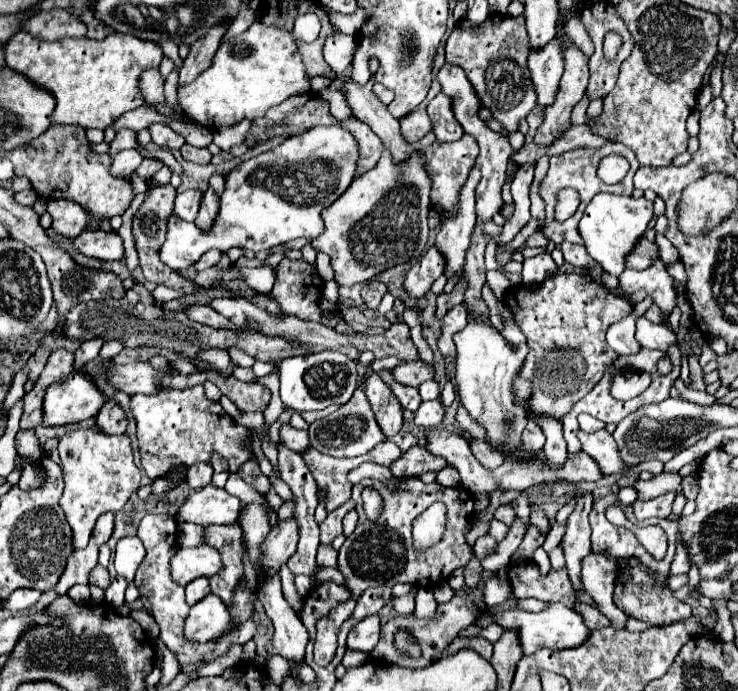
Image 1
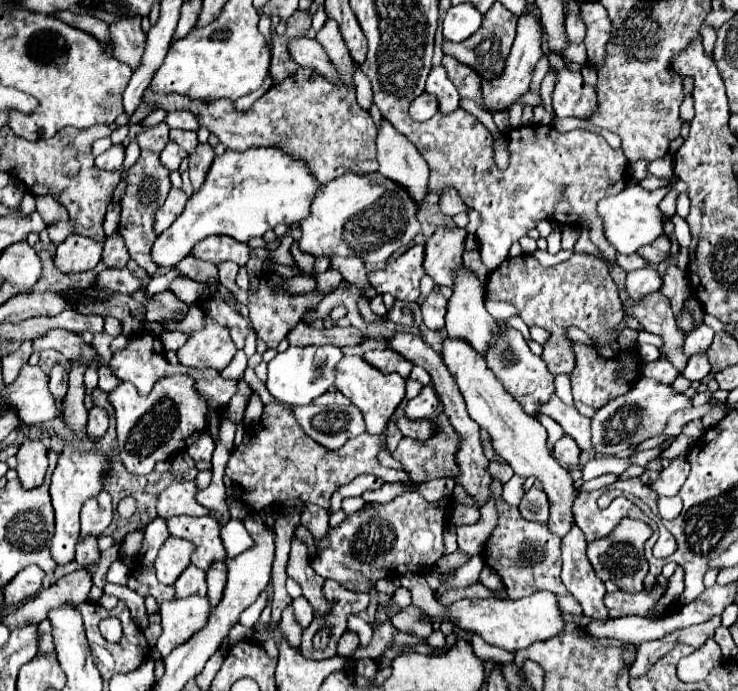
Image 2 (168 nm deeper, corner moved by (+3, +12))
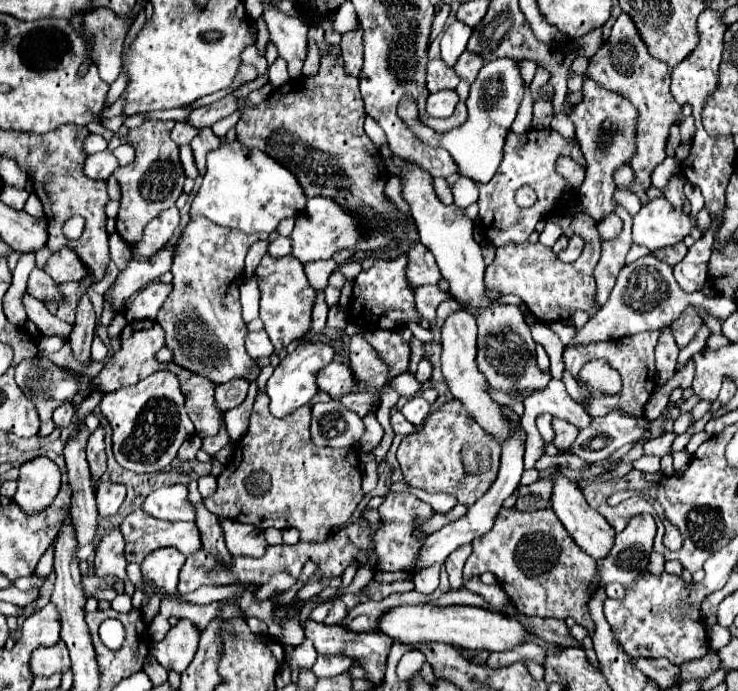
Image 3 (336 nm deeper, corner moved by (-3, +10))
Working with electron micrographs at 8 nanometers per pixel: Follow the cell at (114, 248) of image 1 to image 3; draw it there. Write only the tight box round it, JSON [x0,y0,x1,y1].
[45,248,89,284]

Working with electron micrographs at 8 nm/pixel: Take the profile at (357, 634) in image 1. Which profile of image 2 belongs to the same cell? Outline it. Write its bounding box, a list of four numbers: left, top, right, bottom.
[337,632,359,656]

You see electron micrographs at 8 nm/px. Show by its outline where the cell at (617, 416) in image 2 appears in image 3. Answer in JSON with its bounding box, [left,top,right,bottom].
[571,410,647,462]

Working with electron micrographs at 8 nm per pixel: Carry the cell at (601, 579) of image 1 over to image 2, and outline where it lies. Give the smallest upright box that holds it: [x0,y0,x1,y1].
[587,518,653,592]

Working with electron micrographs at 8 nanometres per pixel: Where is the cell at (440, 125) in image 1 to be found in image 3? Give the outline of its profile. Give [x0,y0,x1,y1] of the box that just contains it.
[427,60,459,92]

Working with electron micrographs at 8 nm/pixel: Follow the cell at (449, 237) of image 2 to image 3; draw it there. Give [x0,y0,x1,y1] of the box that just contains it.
[407,244,441,286]

